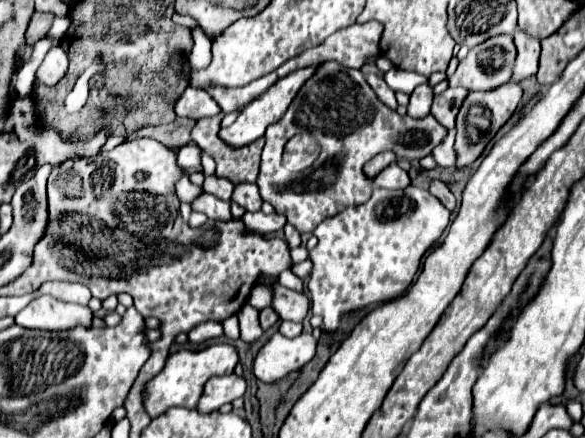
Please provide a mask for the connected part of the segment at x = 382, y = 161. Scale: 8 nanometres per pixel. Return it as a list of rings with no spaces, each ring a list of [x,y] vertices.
[[[383,151],[383,153],[379,153],[379,155],[375,155],[369,163],[367,163],[367,167],[365,167],[365,171],[367,171],[367,175],[371,175],[371,177],[375,177],[379,171],[383,171],[389,163],[393,163],[397,159],[397,155],[393,153],[393,151]]]

